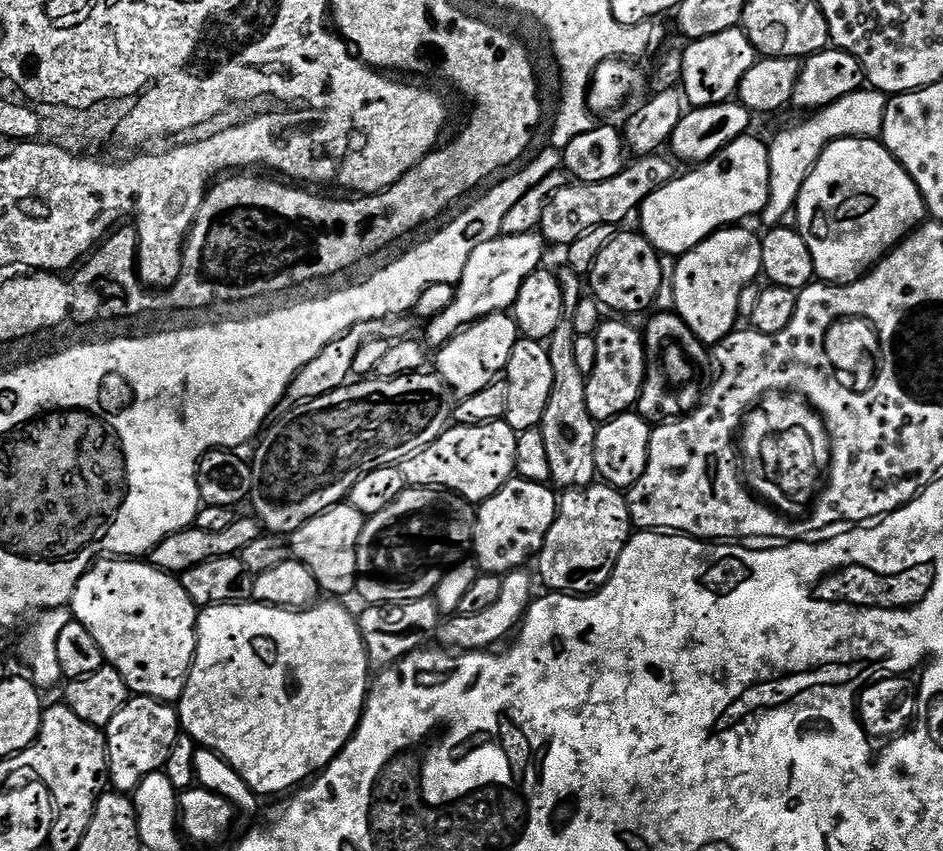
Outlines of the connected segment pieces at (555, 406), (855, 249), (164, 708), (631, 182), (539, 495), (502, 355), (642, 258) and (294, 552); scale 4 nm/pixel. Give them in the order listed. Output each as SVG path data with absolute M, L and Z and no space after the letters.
M565 318L558 322L558 330L554 330L554 334L546 341L550 367L554 370L554 390L550 390L550 402L546 402L546 414L539 430L542 438L546 438L546 454L550 454L551 483L560 490L587 488L598 480L594 462L598 422L590 414L590 410L586 410L588 378L582 374L582 370L578 370L574 355L576 338L574 322L571 318Z
M876 138L830 142L814 170L810 170L794 209L795 227L810 246L814 270L825 284L861 280L925 220L924 199L918 186Z
M133 695L114 714L106 729L108 738L108 774L115 791L132 794L148 774L161 771L170 758L174 742L182 735L180 717L171 703L149 696Z
M668 154L642 156L633 159L623 172L606 182L570 182L565 188L558 190L558 194L554 194L554 198L546 206L540 219L539 231L549 245L567 246L574 242L574 238L582 238L582 234L594 230L594 226L623 225L623 220L632 211L633 215L641 205L655 197L656 191L676 179L678 169L675 166L677 167L673 157Z
M519 478L509 480L498 494L475 509L470 549L477 569L484 574L504 576L523 569L531 556L532 559L539 557L557 507L557 493L548 484Z
M495 312L489 316L482 317L469 324L467 328L460 329L444 344L439 345L436 356L436 368L441 380L452 389L457 397L463 398L470 394L478 394L478 390L486 390L494 381L501 379L502 373L507 369L510 362L510 354L514 350L516 341L521 339L520 328L516 325L516 317L508 312Z
M617 231L616 237L598 254L598 262L594 262L594 270L590 273L592 280L591 295L605 309L613 308L613 313L644 312L656 300L660 287L666 284L666 268L660 265L661 253L639 231Z
M345 502L343 504L335 504L330 510L318 514L314 518L310 518L310 522L298 526L298 530L291 533L291 555L295 560L306 565L310 570L310 574L314 574L314 578L320 586L321 593L327 594L329 592L332 595L329 597L344 598L340 596L353 595L356 592L356 582L358 579L358 542L362 538L365 519L365 516L356 510L352 504Z

